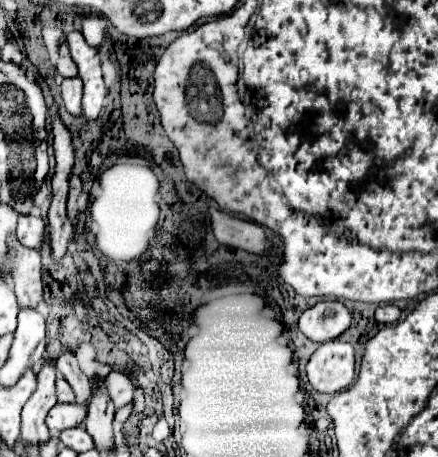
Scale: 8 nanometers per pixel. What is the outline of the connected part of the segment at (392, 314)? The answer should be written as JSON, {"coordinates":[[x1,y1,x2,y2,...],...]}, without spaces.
{"coordinates":[[394,304,380,306,380,308,376,310,376,320,378,320,380,324,394,324,394,322,398,322,398,318,400,318,400,308,394,306]]}

